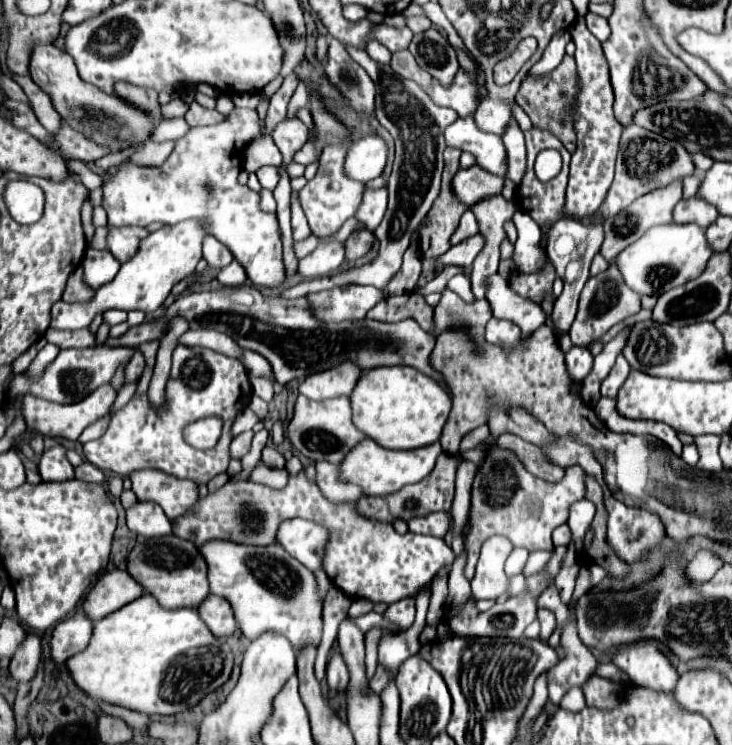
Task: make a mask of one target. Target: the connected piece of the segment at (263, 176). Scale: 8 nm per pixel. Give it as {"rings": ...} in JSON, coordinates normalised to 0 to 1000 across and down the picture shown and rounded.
{"rings":[[[359,223],[348,234],[351,234],[351,239],[354,239],[354,244],[357,244],[359,252],[376,255],[376,250],[381,244],[381,234],[378,234],[378,226],[376,223]]]}

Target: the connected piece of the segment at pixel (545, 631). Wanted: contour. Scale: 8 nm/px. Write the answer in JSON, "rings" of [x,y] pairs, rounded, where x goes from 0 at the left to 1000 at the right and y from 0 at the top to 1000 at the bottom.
{"rings":[[[739,816],[739,819],[734,821],[734,830],[736,830],[736,835],[739,835],[739,859],[747,862],[747,856],[753,854],[753,848],[755,848],[758,840],[761,840],[758,824],[750,821],[750,819],[745,819],[745,816]]]}

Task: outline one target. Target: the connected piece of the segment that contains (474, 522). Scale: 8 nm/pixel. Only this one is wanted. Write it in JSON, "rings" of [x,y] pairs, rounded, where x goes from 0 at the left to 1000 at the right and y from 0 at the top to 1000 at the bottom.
{"rings":[[[668,599],[663,615],[652,623],[643,655],[643,701],[635,722],[635,776],[646,776],[657,730],[676,717],[693,719],[698,728],[706,728],[706,733],[720,738],[755,738],[753,714],[775,701],[777,679],[799,666],[796,636],[794,628],[775,628],[772,642],[764,650],[747,650],[728,639],[695,604]]]}

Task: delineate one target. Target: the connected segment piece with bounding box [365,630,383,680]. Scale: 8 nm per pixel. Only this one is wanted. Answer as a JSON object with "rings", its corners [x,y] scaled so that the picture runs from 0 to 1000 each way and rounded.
{"rings":[[[507,846],[507,848],[501,848],[501,886],[499,886],[499,894],[501,894],[501,913],[507,913],[507,910],[510,910],[512,897],[515,897],[512,854],[520,854],[520,851],[523,851],[520,846]]]}

